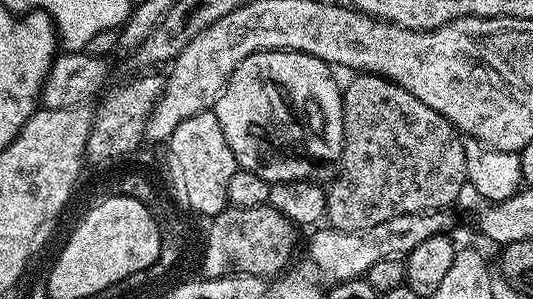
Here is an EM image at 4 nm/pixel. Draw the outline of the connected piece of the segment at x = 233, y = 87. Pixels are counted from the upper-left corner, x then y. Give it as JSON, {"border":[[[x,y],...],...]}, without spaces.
{"border":[[[255,52],[229,78],[225,90],[219,95],[214,106],[217,122],[221,122],[221,130],[225,130],[225,142],[229,142],[229,150],[233,150],[235,163],[244,172],[252,172],[265,178],[267,184],[293,184],[297,180],[308,179],[314,170],[315,164],[323,164],[326,160],[338,161],[343,154],[343,93],[341,84],[335,81],[332,65],[326,64],[321,58],[310,56],[304,52]]]}

